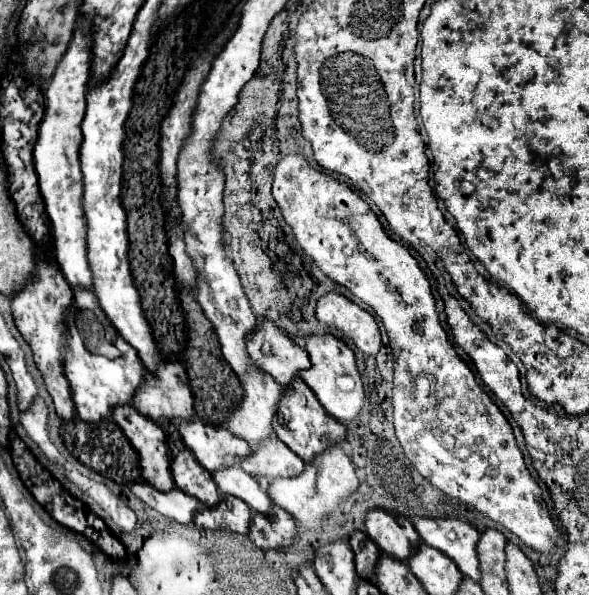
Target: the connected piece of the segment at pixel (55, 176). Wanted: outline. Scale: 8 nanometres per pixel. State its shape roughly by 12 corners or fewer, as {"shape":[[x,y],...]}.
{"shape":[[89,30],[47,88],[33,148],[55,258],[91,288],[79,166]]}

